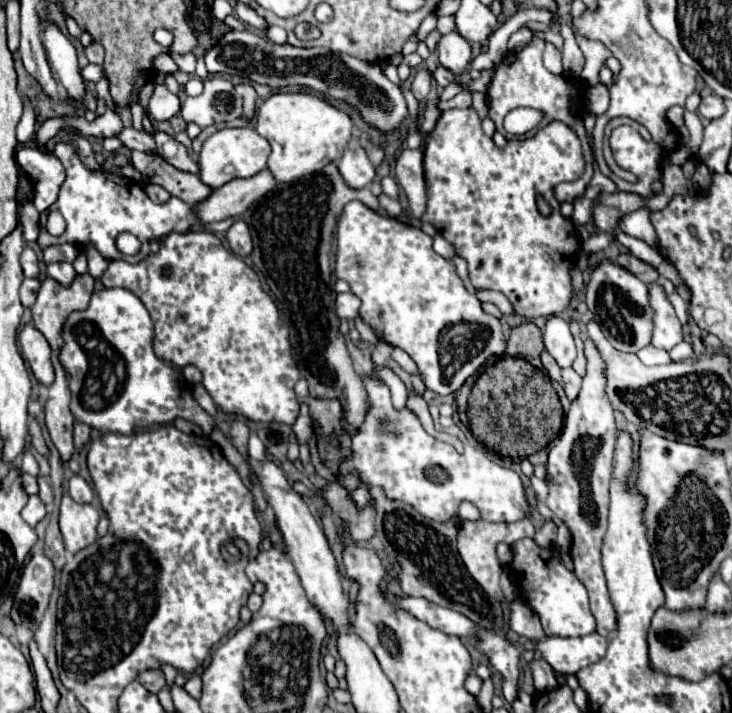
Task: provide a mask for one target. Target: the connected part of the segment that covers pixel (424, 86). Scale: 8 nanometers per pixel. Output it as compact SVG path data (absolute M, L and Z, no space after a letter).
M421 68L421 70L417 72L417 76L413 78L411 92L413 92L413 96L417 98L417 102L425 102L429 90L431 90L431 72L425 70L425 68Z

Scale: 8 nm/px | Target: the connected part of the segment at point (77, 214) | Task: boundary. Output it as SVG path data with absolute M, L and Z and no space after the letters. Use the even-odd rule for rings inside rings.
M59 142L53 148L53 154L61 160L65 166L67 178L59 190L57 202L51 204L51 210L59 210L67 222L67 230L63 236L55 238L49 232L45 232L45 220L47 214L41 214L41 234L37 238L39 248L47 248L53 244L73 244L73 246L93 246L105 260L125 260L131 264L141 262L149 256L149 242L161 236L167 236L169 232L189 232L191 226L199 224L197 214L193 212L193 206L185 204L179 198L171 198L165 204L155 204L145 194L143 186L129 186L131 180L105 172L105 170L87 170L77 154L77 148L71 142ZM121 232L135 234L143 248L135 256L125 256L115 248L115 238Z

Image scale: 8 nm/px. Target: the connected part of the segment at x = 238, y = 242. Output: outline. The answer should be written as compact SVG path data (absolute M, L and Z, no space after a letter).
M237 220L229 230L227 230L227 242L231 250L239 256L247 256L253 250L253 242L249 236L249 228L243 220Z

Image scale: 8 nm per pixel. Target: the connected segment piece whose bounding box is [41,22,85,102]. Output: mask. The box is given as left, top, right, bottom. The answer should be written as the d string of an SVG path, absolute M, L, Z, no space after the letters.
M43 22L41 30L43 30L43 46L47 50L51 68L55 70L69 98L79 102L85 94L85 86L83 86L83 76L77 66L77 54L75 54L73 44L69 42L67 36L61 34L61 30L53 22Z

